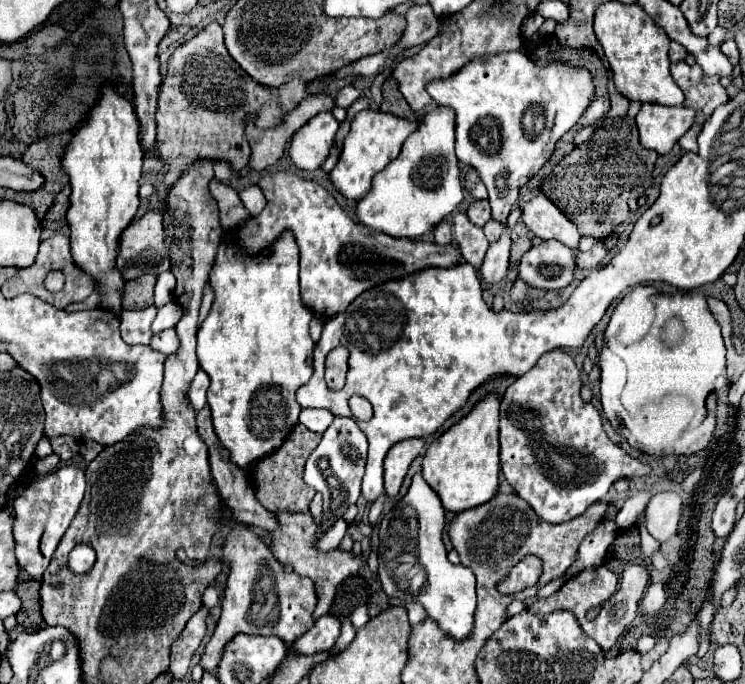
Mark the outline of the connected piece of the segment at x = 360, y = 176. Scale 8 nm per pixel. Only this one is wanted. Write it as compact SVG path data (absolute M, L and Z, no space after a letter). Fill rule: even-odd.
M362 110L352 120L352 128L344 140L344 148L338 164L330 172L330 180L334 186L350 200L360 200L368 190L372 190L372 178L384 170L398 154L404 140L418 130L418 122L402 120L390 112L380 110Z

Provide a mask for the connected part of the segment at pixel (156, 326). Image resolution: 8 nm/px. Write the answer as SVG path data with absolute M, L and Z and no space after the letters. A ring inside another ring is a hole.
M168 302L164 308L158 310L156 320L152 322L152 332L154 334L160 334L162 330L174 328L180 318L182 318L182 308L176 302Z

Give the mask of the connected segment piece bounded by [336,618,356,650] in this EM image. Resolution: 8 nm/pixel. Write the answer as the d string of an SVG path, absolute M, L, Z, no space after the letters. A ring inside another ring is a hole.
M344 618L344 622L342 622L342 634L340 634L338 642L336 642L336 648L338 648L338 650L344 650L344 648L354 640L354 634L356 634L356 630L354 630L354 626L350 624L350 618Z

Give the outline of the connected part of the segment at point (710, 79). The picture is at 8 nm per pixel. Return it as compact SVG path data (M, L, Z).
M682 60L682 62L672 64L672 66L670 66L670 72L672 72L674 82L680 86L680 90L682 90L684 96L686 96L684 106L696 110L696 118L694 118L692 128L678 140L678 144L680 144L684 150L696 152L696 150L698 150L696 138L698 138L698 132L700 132L702 124L706 122L706 118L708 118L720 104L724 104L724 102L728 100L728 94L726 94L726 90L718 84L718 78L716 78L716 76L704 76L704 72L700 70L698 64L688 66L688 64Z

